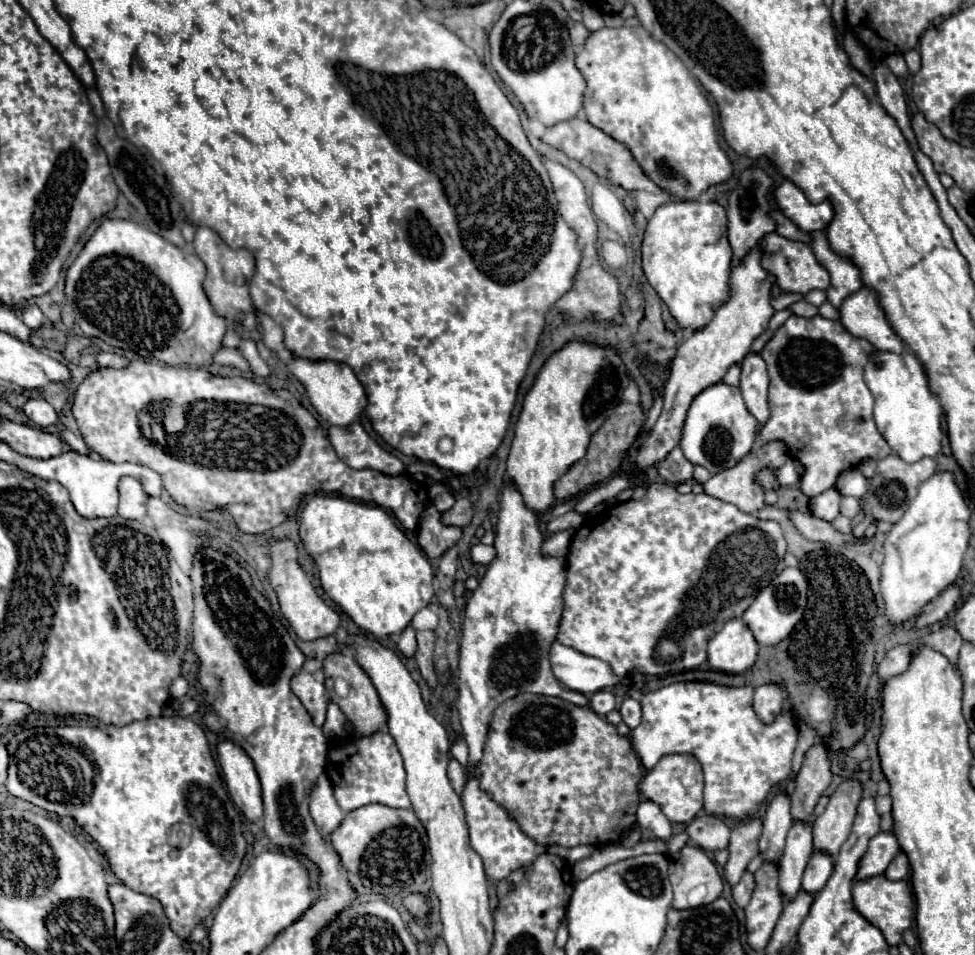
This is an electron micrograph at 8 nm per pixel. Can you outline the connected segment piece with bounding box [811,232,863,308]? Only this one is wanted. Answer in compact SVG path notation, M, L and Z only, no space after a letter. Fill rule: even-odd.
M813 232L811 248L813 248L819 264L823 264L827 268L827 272L831 274L831 286L827 288L827 300L835 308L841 308L843 300L849 294L863 288L859 268L849 258L843 258L831 250L825 232Z

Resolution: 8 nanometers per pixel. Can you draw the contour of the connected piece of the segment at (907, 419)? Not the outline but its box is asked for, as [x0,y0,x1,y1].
[865,352,943,464]

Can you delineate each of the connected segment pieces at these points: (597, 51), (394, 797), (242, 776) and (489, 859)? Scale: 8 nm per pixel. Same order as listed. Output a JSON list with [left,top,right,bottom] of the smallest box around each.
[[575,26,733,200],[327,732,411,812],[217,742,263,822],[461,776,547,882]]

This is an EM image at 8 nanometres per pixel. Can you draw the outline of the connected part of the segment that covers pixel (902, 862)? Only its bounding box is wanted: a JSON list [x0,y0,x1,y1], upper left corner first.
[885,852,909,880]

